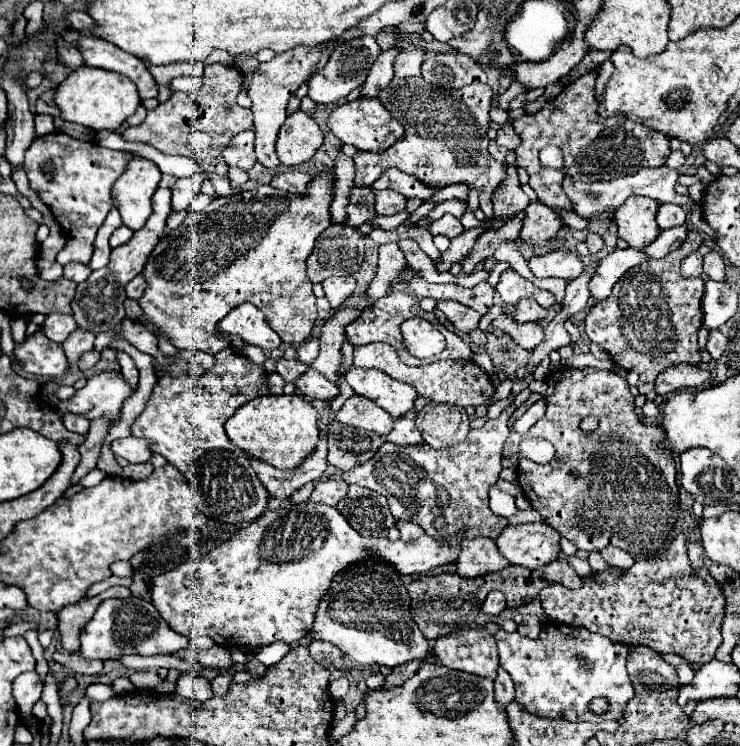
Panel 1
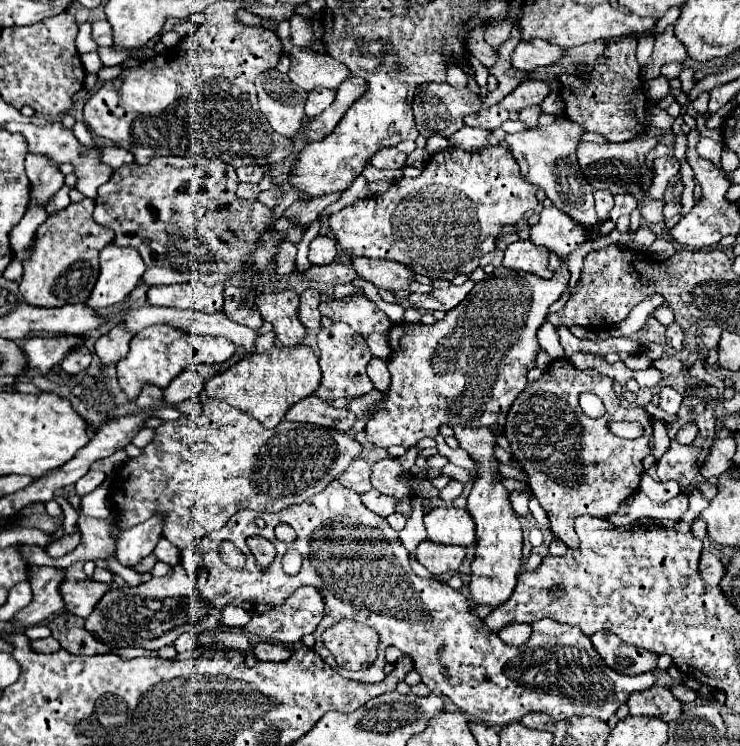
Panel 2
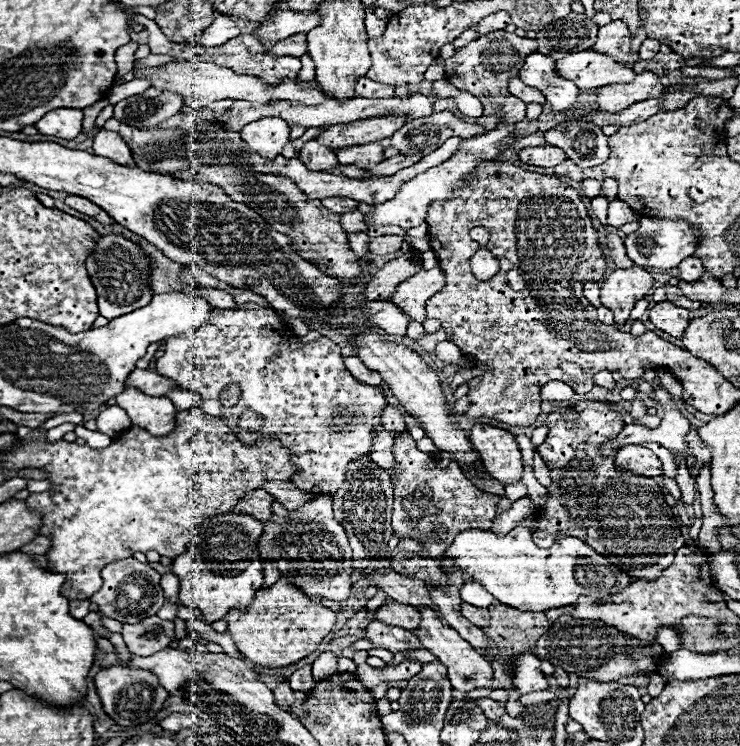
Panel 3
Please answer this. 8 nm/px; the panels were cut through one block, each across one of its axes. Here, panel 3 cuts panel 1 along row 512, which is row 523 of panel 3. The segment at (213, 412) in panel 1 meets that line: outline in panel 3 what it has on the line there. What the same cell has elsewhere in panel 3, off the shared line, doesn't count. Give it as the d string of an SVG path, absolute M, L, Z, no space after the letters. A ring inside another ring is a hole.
M218 514L202 524L202 530L190 540L186 554L172 560L172 574L180 580L180 602L200 610L206 624L222 620L230 608L246 608L262 588L262 560L256 548L262 526L260 520L244 514Z

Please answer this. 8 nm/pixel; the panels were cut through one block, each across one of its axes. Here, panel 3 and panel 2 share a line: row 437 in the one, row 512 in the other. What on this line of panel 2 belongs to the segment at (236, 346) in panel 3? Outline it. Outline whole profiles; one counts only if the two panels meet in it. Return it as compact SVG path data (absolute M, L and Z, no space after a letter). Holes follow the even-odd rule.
M332 480L320 494L314 498L306 500L304 504L288 506L276 514L262 512L258 514L260 518L266 520L266 526L276 526L280 520L288 522L296 530L296 540L286 544L276 538L272 538L272 544L276 546L276 558L268 566L268 570L258 570L254 554L246 546L246 538L252 534L264 534L258 526L254 526L250 520L254 520L254 510L244 508L236 512L218 532L210 532L208 538L202 540L200 546L190 550L190 554L182 554L184 558L184 568L188 574L194 578L200 594L204 600L208 600L214 608L224 608L228 604L240 606L246 612L262 614L272 610L274 606L282 606L284 600L296 592L300 586L314 586L322 598L324 598L324 618L314 630L314 652L324 658L324 662L332 668L338 670L338 664L334 656L322 646L320 634L334 622L340 622L344 618L374 626L380 634L380 644L384 648L396 646L404 654L408 654L414 660L416 672L422 676L422 682L434 692L434 694L444 694L448 696L464 714L476 718L478 722L484 722L488 726L506 726L510 722L518 722L524 714L528 712L544 712L552 716L554 720L566 720L572 716L596 716L602 720L608 720L616 710L626 704L628 696L634 690L646 690L650 688L656 678L652 672L646 672L642 676L622 676L608 668L600 654L594 650L590 638L574 628L566 626L548 618L542 618L532 624L532 638L522 644L520 648L504 644L498 634L486 630L482 626L482 620L470 614L470 604L462 596L462 592L452 590L448 584L432 578L432 580L422 580L418 578L412 568L410 568L410 556L408 550L402 546L398 532L390 528L386 518L380 518L378 514L370 512L362 502L360 496L354 490L346 490L338 480ZM220 540L232 540L240 552L246 554L246 566L244 570L230 570L218 560L218 544ZM286 550L300 550L302 554L302 568L296 576L288 576L282 570L282 556Z

